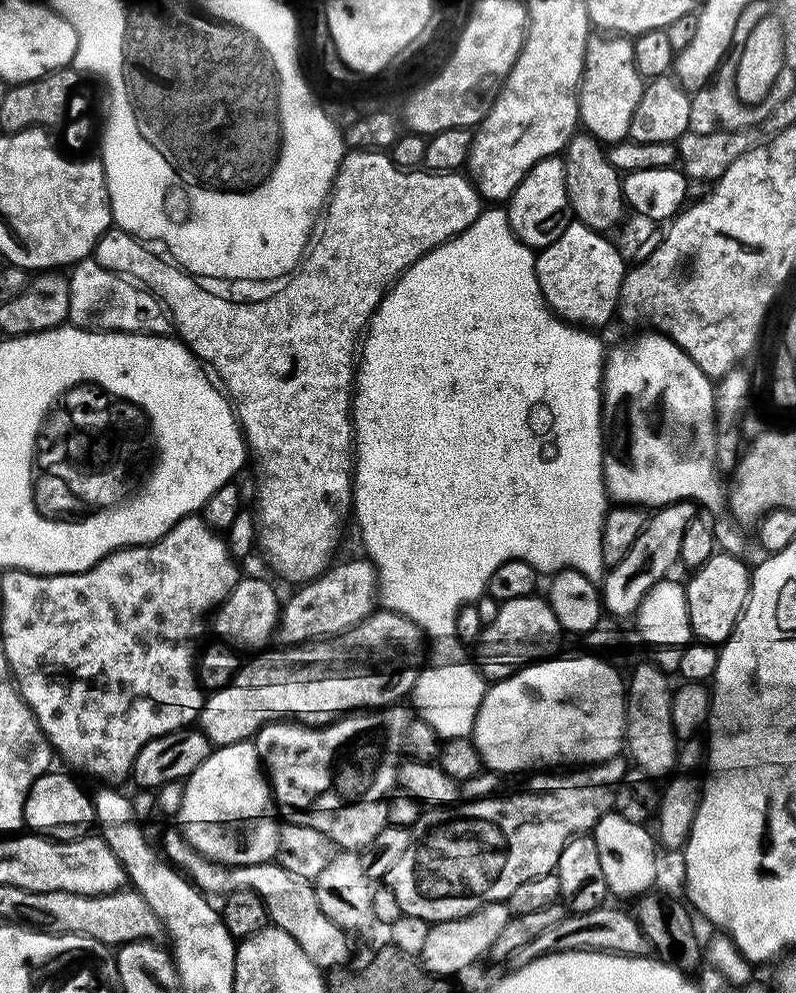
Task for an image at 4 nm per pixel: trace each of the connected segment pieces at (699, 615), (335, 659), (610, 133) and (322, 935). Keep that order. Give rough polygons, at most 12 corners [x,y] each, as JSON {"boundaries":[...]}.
{"boundaries":[[[717,551],[686,580],[697,641],[719,646],[752,588],[749,565]],[[376,610],[261,651],[205,699],[216,746],[323,726],[411,693],[426,637]],[[631,55],[587,61],[579,123],[629,139],[646,84]],[[179,831],[163,855],[201,893],[240,889],[321,970],[344,964],[349,933],[318,906],[311,879],[278,862],[207,860]]]}

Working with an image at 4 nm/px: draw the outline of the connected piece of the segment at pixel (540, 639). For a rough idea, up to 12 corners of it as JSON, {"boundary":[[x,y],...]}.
{"boundary":[[543,595],[506,600],[481,627],[475,663],[492,682],[555,653]]}

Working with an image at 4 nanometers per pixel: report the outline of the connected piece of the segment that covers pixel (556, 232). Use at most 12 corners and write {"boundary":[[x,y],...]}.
{"boundary":[[563,159],[533,165],[507,201],[512,232],[539,250],[564,233]]}

